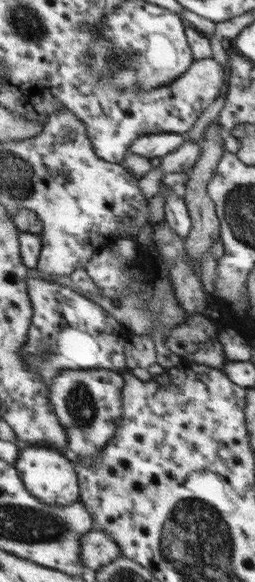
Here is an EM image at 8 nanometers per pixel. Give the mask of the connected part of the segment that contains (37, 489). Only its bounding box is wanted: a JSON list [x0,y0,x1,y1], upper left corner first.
[16,447,82,506]

